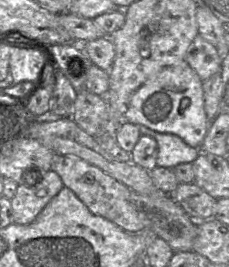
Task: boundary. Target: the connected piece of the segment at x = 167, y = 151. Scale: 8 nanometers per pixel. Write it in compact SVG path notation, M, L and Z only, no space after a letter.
M143 125L137 126L142 135L156 140L158 145L157 166L172 169L182 163L192 163L201 153L200 148L189 146L177 135L156 132Z

